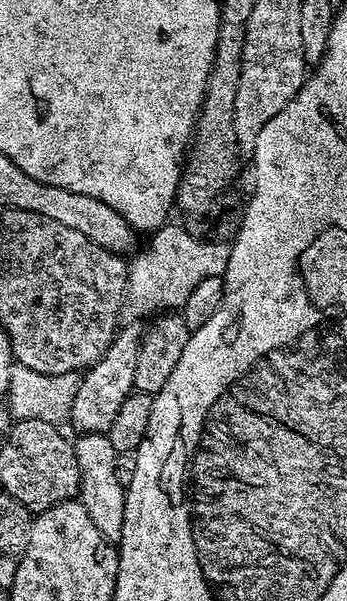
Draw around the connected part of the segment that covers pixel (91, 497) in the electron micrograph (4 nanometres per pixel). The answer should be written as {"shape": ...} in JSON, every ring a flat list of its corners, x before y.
{"shape":[[83,433,74,440,77,469,79,470,79,502,85,505,85,513,89,513,93,525,113,545,118,544,123,535,125,525,125,501,127,492,124,480,119,480,120,452,113,449,113,441,104,433]]}

